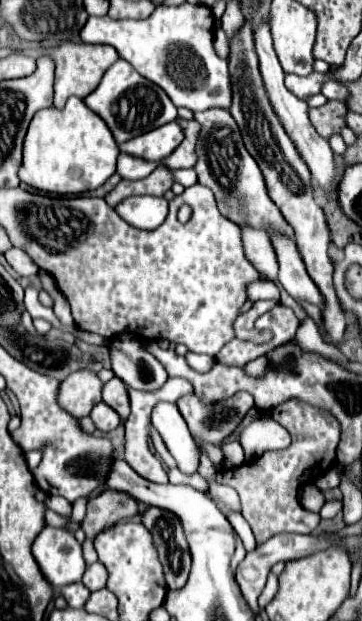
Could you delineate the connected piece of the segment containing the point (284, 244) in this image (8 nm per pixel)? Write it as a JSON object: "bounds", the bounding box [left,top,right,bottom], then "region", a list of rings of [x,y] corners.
{"bounds":[270,233,324,307],"region":[[[270,233],[270,239],[274,243],[276,255],[278,255],[278,281],[280,285],[298,301],[298,303],[312,303],[318,307],[324,307],[324,297],[320,295],[320,289],[316,283],[312,283],[304,261],[296,249],[296,243],[284,235]]]}

